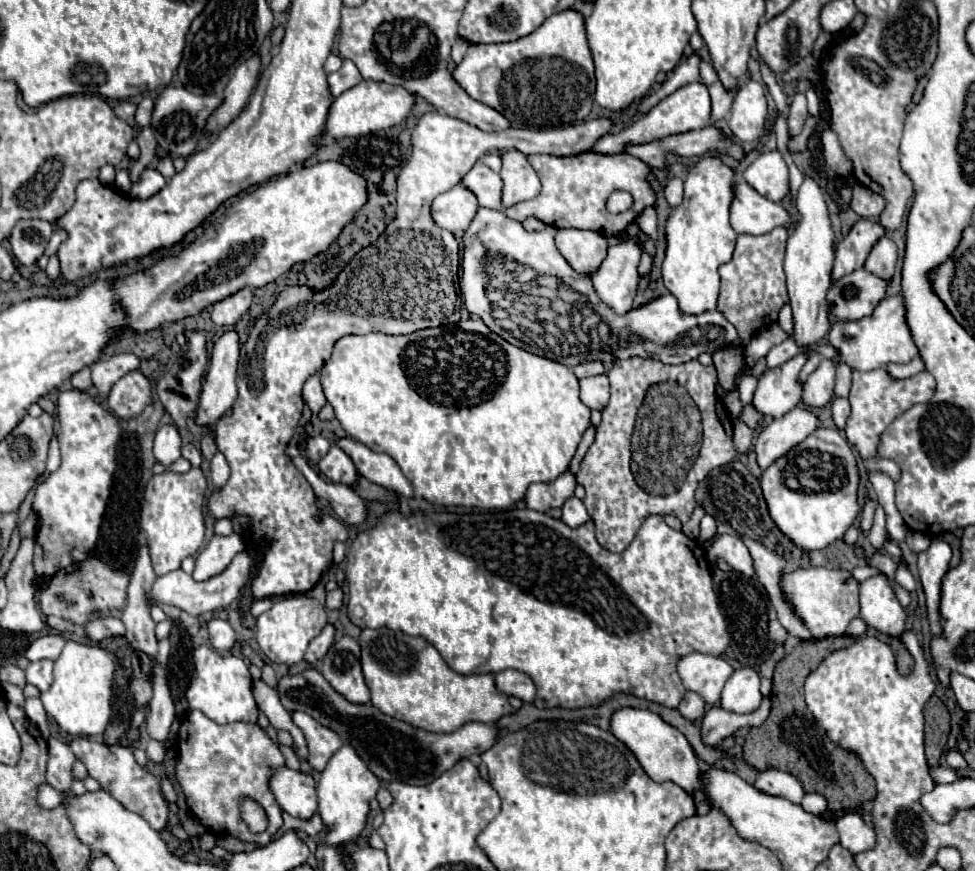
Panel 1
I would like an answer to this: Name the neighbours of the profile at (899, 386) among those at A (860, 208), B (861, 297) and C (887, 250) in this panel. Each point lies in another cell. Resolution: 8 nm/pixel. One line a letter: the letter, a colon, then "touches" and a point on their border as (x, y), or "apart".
A: apart
B: apart
C: apart

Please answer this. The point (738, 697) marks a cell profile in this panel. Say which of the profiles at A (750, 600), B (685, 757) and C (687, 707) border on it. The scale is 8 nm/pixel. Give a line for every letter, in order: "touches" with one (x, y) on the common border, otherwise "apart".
A: touches (747, 666)
B: apart
C: apart

